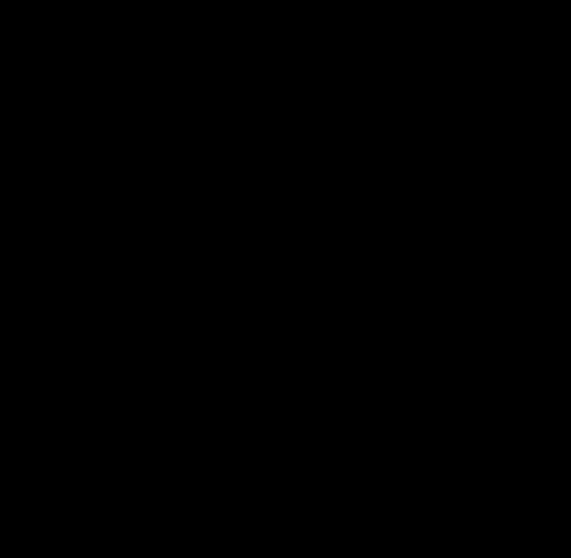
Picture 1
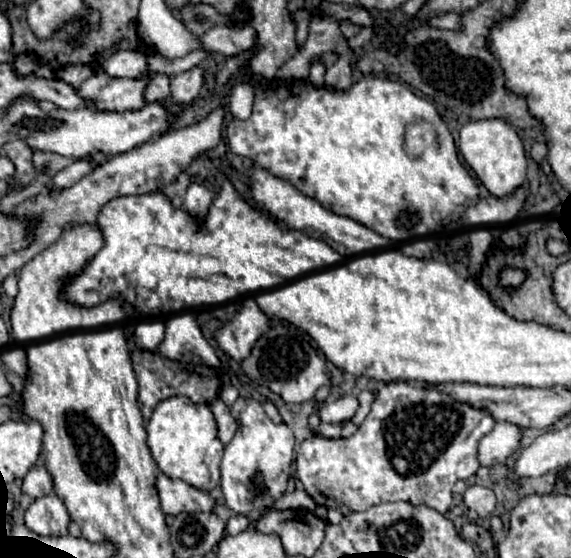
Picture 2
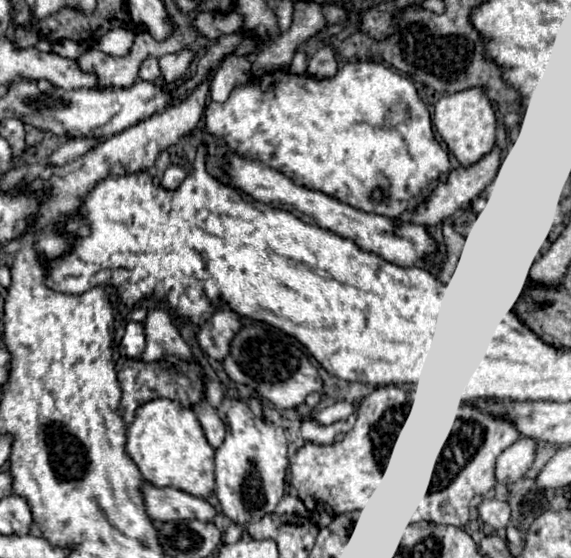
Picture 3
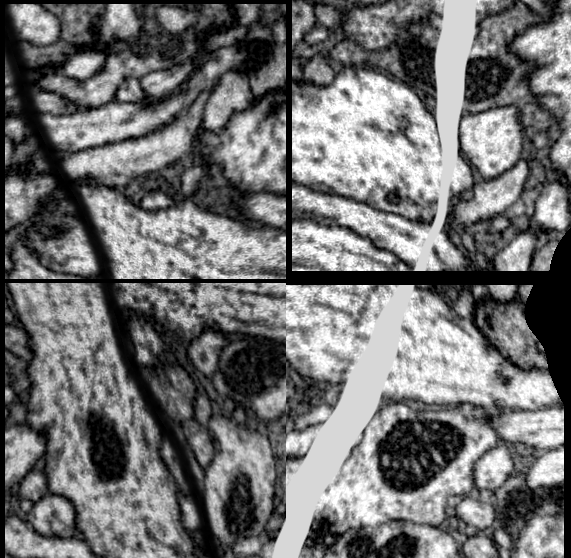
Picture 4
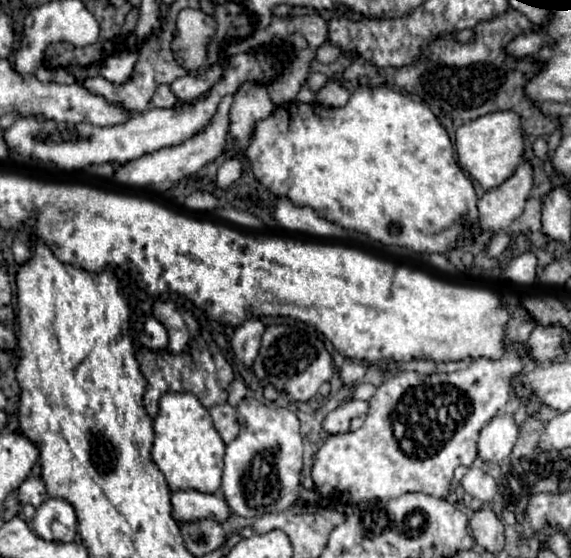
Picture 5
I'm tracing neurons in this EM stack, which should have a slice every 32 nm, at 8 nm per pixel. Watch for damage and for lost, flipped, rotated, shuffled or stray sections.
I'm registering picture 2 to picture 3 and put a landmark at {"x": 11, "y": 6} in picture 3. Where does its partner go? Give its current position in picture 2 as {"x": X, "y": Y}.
{"x": 13, "y": 30}

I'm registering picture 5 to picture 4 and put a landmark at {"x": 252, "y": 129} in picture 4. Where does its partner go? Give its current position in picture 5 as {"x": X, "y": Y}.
{"x": 270, "y": 131}

